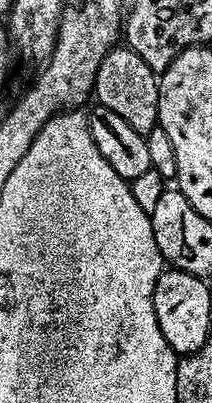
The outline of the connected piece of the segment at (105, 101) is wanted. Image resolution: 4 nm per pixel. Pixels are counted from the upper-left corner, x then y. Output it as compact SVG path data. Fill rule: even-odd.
M114 46L103 58L103 62L97 71L97 82L95 85L95 100L100 107L119 114L135 130L149 133L158 127L159 121L159 98L161 89L159 87L159 76L135 54L135 50L128 46Z

